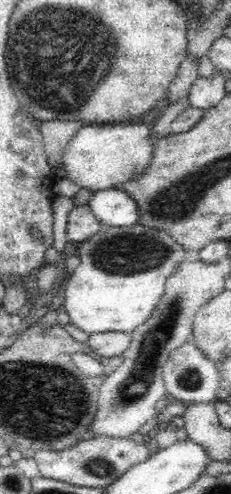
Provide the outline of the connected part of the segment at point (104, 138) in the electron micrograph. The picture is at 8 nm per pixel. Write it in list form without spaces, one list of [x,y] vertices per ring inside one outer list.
[[[140,121],[115,126],[83,126],[68,142],[62,154],[61,166],[73,183],[93,193],[109,188],[120,188],[145,166],[149,166],[153,142],[150,126]]]

